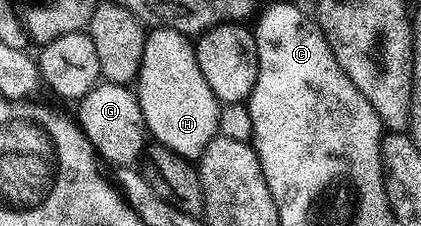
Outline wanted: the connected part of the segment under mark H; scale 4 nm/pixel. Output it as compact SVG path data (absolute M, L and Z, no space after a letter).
M155 28L145 40L139 76L133 89L139 96L148 135L176 158L198 160L219 134L220 101L213 96L197 64L194 41L176 30Z

